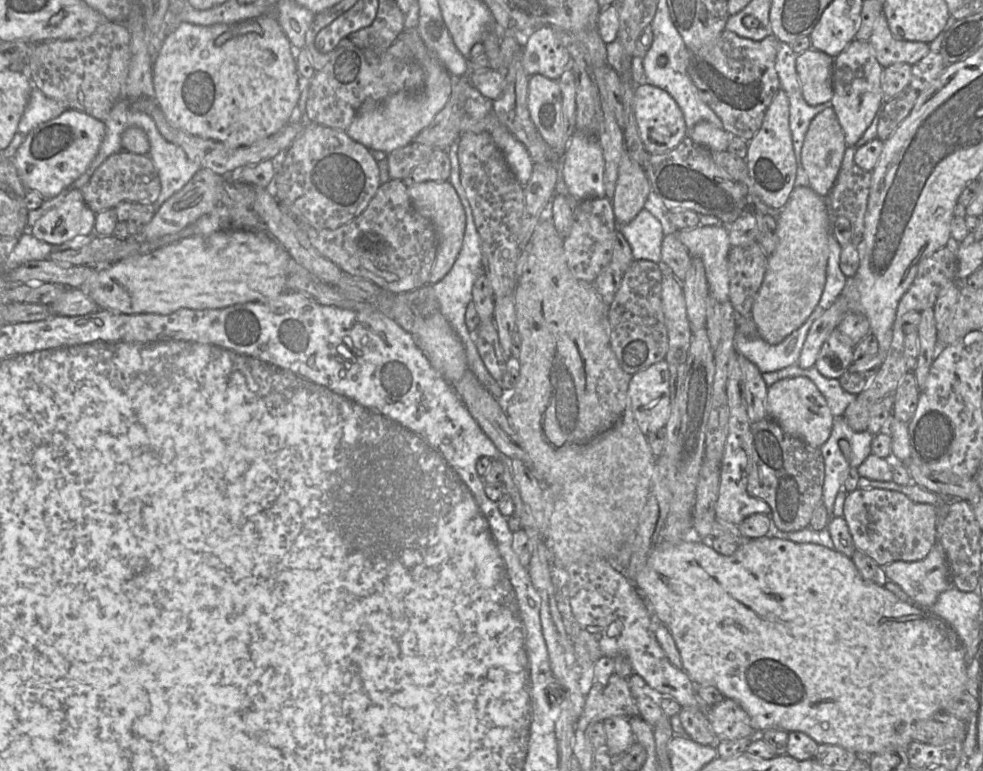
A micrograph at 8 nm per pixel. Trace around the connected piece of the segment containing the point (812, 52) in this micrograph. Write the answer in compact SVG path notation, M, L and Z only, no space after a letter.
M812 47L796 54L796 71L806 102L811 106L831 102L834 58Z

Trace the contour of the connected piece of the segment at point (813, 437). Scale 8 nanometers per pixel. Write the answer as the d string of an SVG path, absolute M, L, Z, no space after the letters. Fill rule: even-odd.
M804 376L781 379L768 387L766 411L785 432L815 448L820 448L832 432L834 416L827 401L813 381Z

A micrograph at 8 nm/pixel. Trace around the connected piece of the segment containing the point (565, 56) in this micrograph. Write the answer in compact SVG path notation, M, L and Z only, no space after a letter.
M540 26L530 34L515 34L522 45L522 64L528 76L543 75L558 80L572 58L555 36L552 27Z

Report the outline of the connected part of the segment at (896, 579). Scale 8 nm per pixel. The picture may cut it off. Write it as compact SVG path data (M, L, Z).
M938 541L923 560L894 561L884 571L888 581L899 585L921 608L931 607L942 592L953 587L946 554Z

